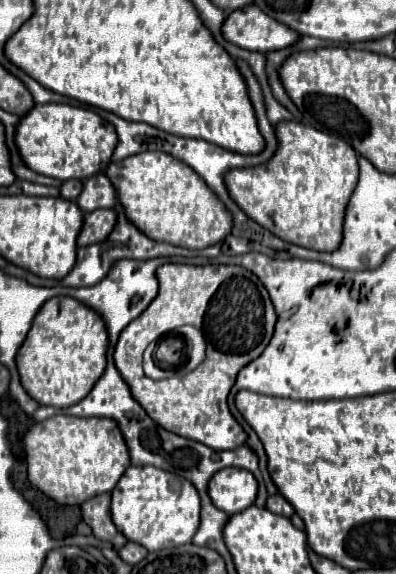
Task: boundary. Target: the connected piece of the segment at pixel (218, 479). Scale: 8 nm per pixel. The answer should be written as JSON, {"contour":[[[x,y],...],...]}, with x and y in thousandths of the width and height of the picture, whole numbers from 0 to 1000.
{"contour":[[[573,814],[533,831],[523,855],[543,883],[588,897],[644,876],[649,838],[624,817]]]}

